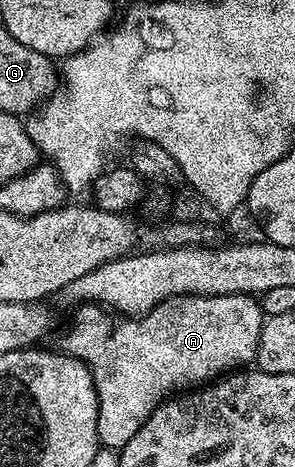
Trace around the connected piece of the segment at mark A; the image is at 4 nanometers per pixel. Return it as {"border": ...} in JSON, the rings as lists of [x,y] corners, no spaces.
{"border":[[[176,295],[139,317],[121,317],[87,301],[77,307],[58,347],[63,354],[82,360],[92,374],[98,397],[98,437],[104,449],[123,449],[165,399],[203,388],[251,364],[266,318],[261,300],[251,295]]]}

